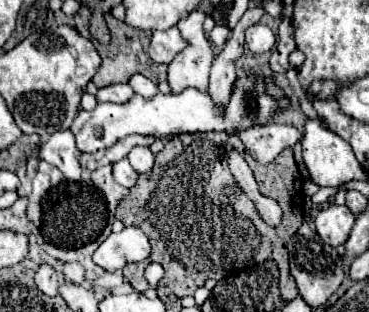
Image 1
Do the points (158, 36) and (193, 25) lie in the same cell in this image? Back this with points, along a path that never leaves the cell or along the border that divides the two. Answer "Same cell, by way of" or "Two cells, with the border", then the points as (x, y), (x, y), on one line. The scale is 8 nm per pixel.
Two cells, with the border (168, 65), (186, 47), (186, 41), (183, 39), (183, 37), (181, 37), (180, 31), (179, 29), (177, 29), (177, 26)

